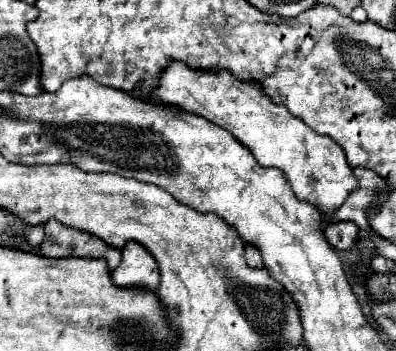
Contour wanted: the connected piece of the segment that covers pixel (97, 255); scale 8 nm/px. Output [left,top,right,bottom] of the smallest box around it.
[40,219,120,271]

